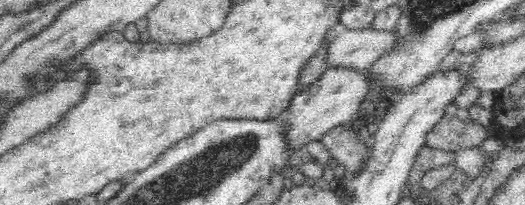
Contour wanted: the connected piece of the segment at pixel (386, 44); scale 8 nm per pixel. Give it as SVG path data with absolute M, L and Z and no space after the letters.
M358 29L338 34L329 44L325 64L328 68L351 68L364 72L374 60L390 51L394 33Z

